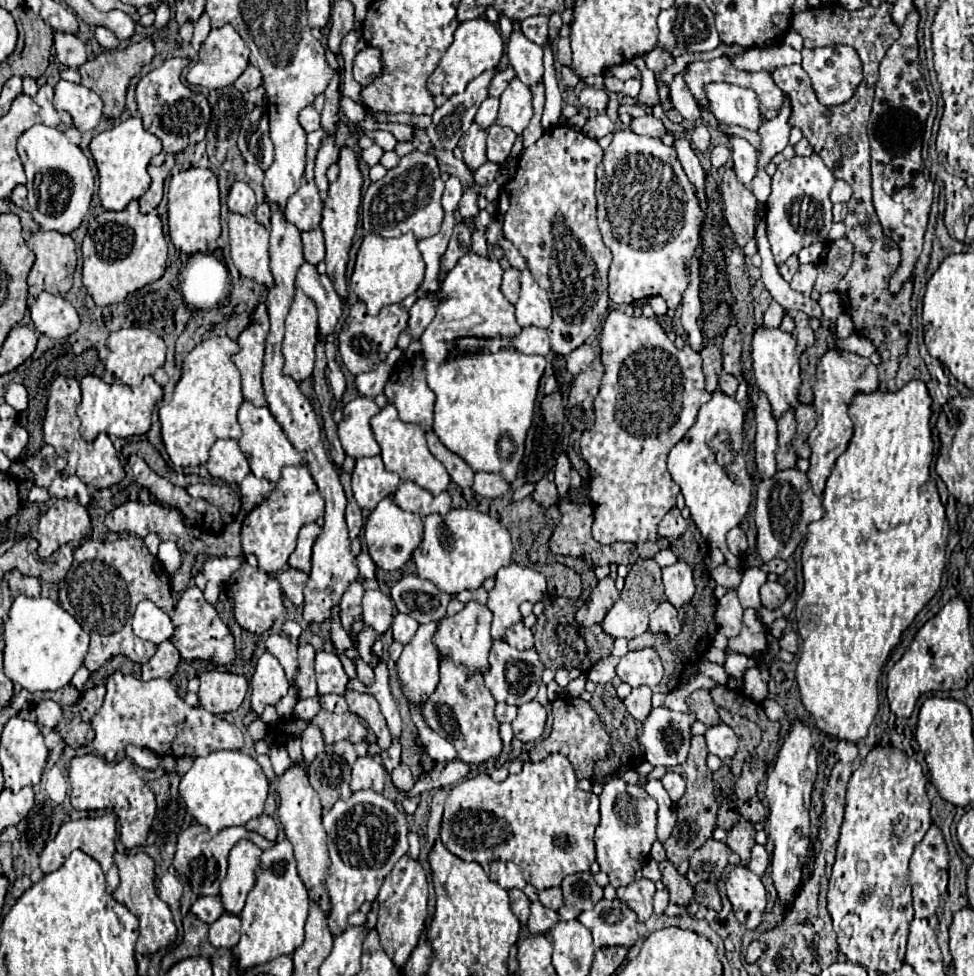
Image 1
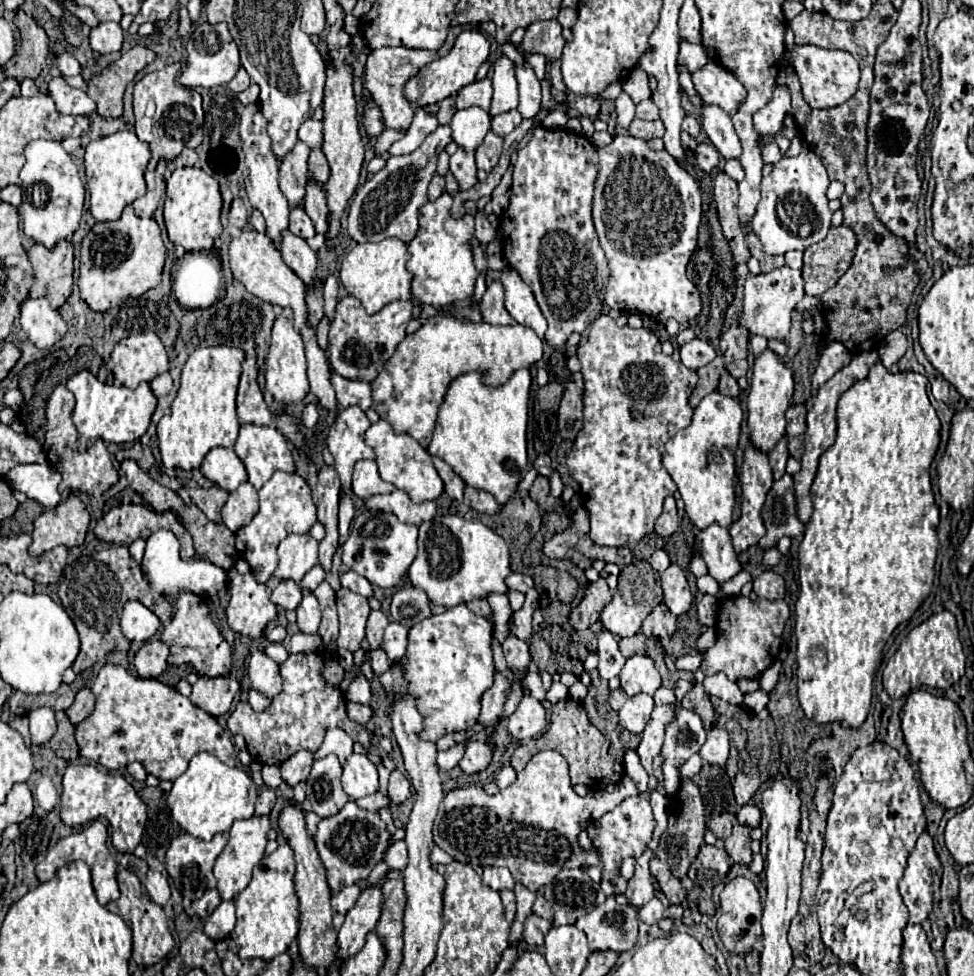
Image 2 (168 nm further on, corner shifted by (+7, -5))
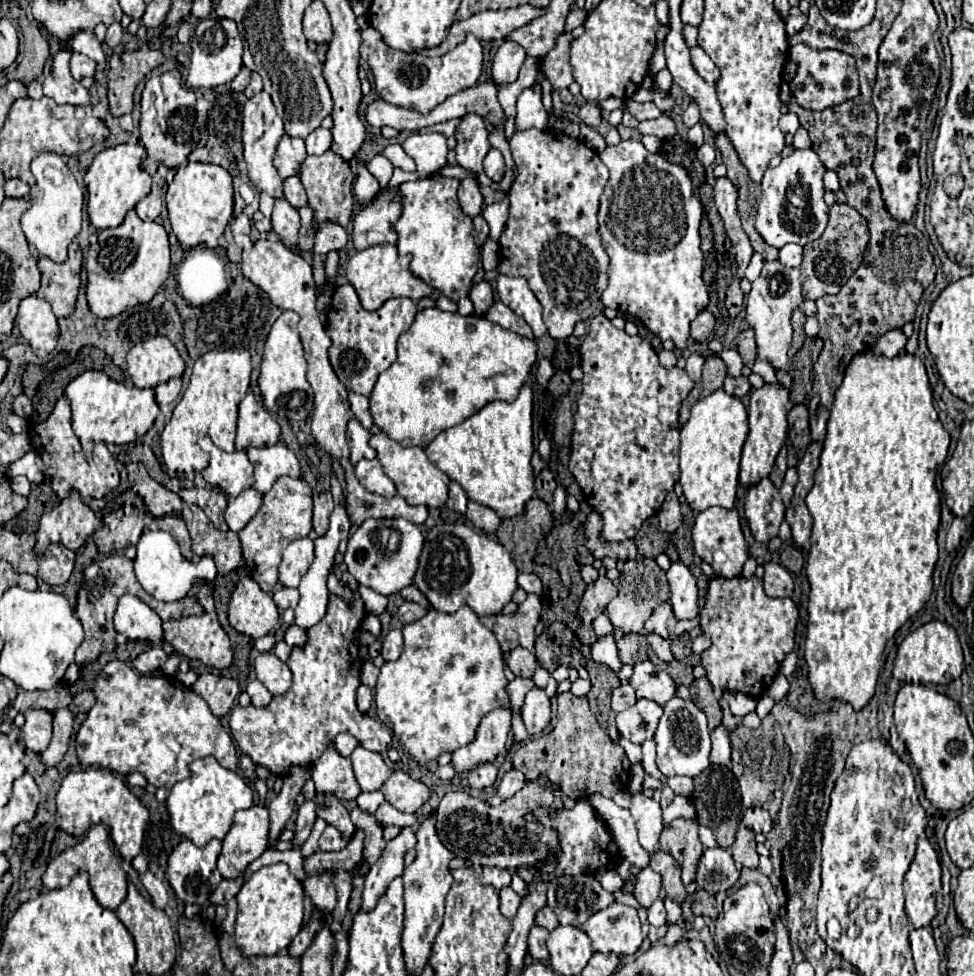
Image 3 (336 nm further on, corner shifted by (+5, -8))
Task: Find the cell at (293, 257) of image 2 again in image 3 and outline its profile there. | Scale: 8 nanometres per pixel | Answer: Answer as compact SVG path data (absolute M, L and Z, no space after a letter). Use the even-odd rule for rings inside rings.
M285 197L275 199L271 223L273 223L275 233L283 239L283 243L297 243L299 211Z

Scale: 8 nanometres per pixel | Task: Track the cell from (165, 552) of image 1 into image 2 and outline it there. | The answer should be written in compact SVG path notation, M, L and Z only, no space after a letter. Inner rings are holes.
M157 530L147 540L147 548L145 548L145 556L143 556L141 566L143 566L143 574L149 580L149 584L153 586L153 590L163 595L173 595L181 590L189 590L193 594L210 597L215 596L227 585L227 573L223 572L221 568L217 568L215 564L211 564L207 560L183 562L180 557L179 541L169 530Z

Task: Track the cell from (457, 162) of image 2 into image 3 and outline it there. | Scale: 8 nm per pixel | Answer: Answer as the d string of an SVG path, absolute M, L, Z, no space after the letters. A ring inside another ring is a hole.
M463 179L459 187L459 203L461 209L469 217L477 217L483 213L483 195L479 191L479 185L475 179Z

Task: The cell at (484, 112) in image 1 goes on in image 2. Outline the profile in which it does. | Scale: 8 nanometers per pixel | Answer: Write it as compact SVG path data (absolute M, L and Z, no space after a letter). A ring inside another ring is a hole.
M481 108L457 110L451 120L453 140L457 146L463 146L465 150L477 150L489 128L491 128L489 114Z

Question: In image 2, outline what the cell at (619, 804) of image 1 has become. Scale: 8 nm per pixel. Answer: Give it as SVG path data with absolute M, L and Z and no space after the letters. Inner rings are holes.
M641 796L625 798L611 812L603 814L601 818L597 818L595 822L591 822L587 826L587 836L591 840L591 846L599 854L599 868L601 868L603 880L617 884L617 874L619 874L621 862L625 858L639 858L647 850L647 842L651 840L653 826L655 826L655 818L653 818L651 806Z

